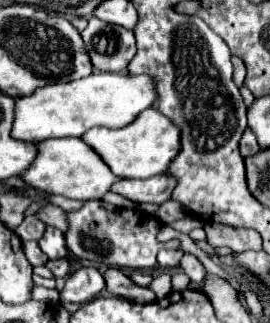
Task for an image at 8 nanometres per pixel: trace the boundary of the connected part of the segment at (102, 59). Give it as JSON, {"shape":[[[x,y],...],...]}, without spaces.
{"shape":[[[90,18],[88,28],[82,32],[82,40],[90,54],[92,66],[100,72],[124,72],[128,62],[136,54],[134,32]]]}

